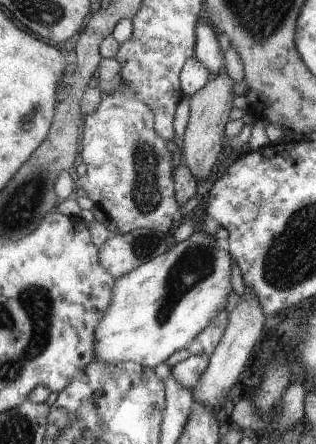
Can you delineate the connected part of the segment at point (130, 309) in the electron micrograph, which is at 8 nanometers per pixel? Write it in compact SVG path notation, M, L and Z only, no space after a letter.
M203 226L183 241L175 242L161 255L147 260L113 281L111 299L92 337L93 360L101 362L127 361L140 367L155 368L175 351L193 340L201 329L224 308L231 291L231 256L223 243L205 233Z

